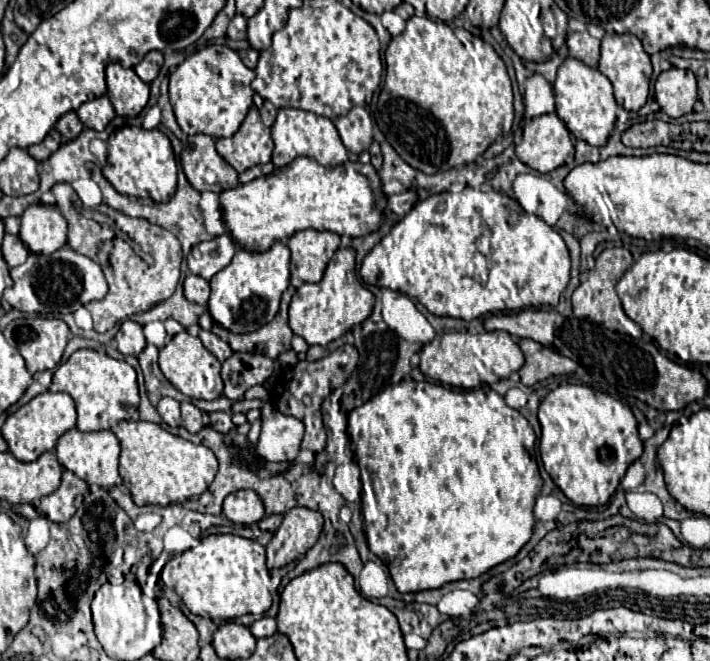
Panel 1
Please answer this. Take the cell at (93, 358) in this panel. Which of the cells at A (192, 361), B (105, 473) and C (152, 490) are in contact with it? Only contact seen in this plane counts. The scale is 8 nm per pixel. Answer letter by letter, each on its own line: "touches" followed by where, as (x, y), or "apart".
A: apart
B: touches (92, 431)
C: touches (124, 419)

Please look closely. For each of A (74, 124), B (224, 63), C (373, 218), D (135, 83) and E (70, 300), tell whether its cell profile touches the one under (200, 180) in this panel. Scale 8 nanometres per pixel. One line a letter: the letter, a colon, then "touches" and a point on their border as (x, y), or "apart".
A: apart
B: touches (203, 133)
C: touches (229, 189)
D: apart
E: apart

